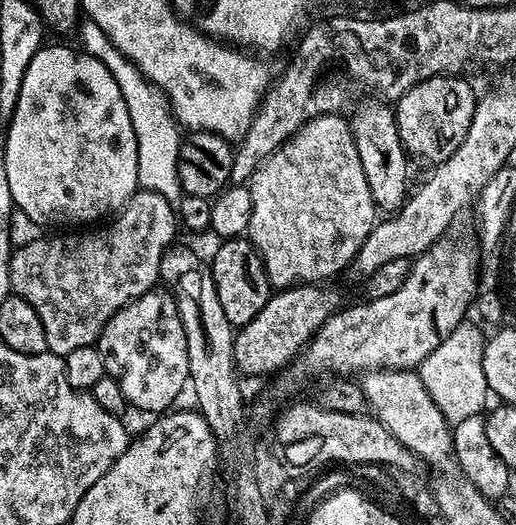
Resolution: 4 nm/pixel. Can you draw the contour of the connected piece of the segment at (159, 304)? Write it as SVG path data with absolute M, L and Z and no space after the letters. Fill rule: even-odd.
M152 289L147 291L141 297L137 297L131 303L127 303L123 306L120 311L113 316L113 318L108 321L106 325L103 326L103 333L99 336L99 342L97 344L99 351L103 354L103 360L105 361L105 369L107 374L113 376L117 381L117 385L121 385L121 393L125 393L128 404L132 408L135 407L139 411L155 411L154 413L163 413L168 409L174 408L176 406L175 398L182 393L183 389L185 391L185 384L188 382L187 376L187 361L186 361L186 333L182 325L182 319L178 313L178 305L176 303L176 296L172 294L170 290L159 291L160 289Z

